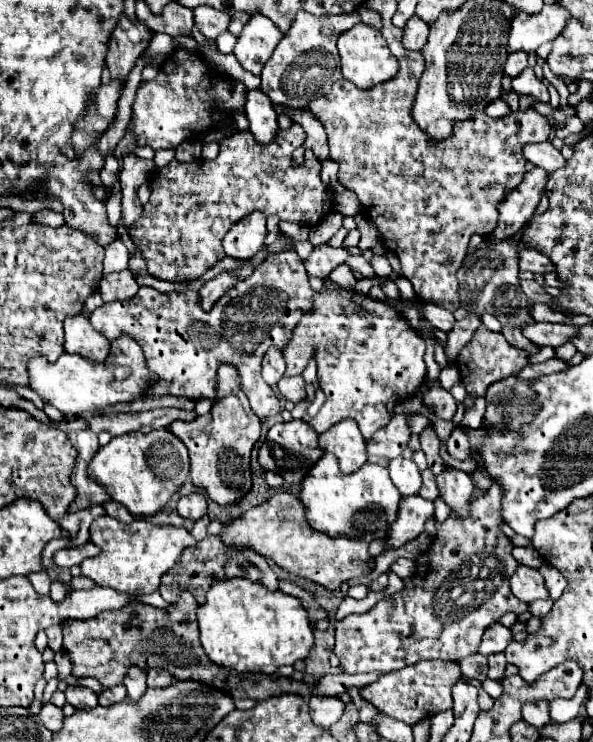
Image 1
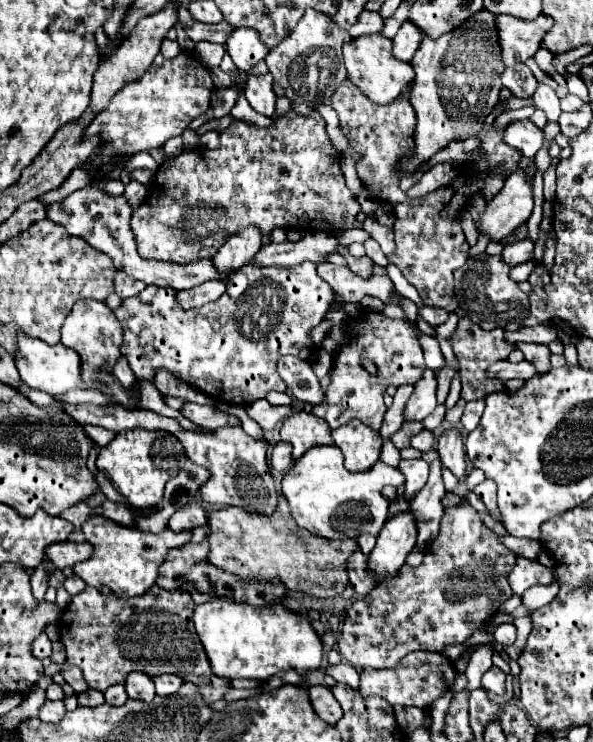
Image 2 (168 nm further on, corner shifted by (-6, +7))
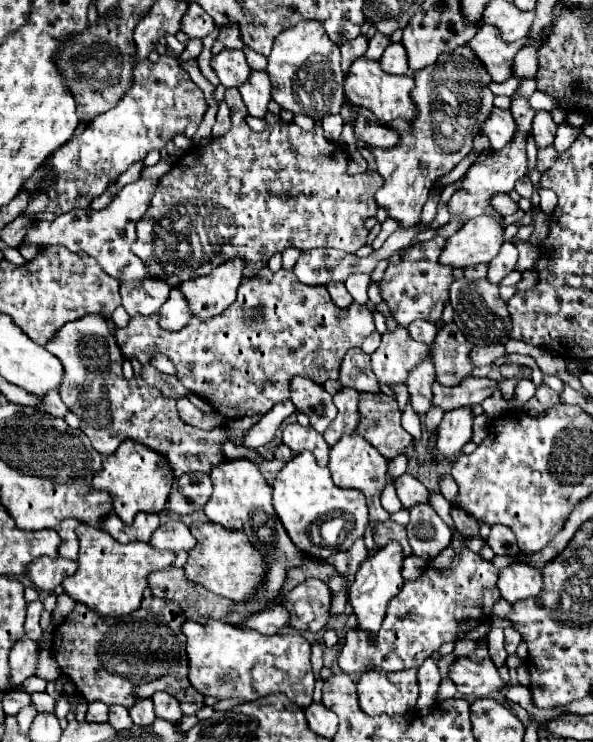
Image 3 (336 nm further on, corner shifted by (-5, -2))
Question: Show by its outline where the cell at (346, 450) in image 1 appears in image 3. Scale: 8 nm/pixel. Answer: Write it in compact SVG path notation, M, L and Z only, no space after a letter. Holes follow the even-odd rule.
M342 436L342 440L330 448L328 468L332 472L332 480L336 486L356 488L356 490L364 492L364 496L368 500L370 520L380 520L380 522L390 520L390 514L380 506L380 494L386 486L388 460L384 456L380 456L380 452L376 452L376 448L372 448L362 436Z

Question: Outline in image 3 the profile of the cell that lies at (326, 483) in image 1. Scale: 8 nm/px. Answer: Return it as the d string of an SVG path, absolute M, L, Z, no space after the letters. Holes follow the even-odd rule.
M312 452L296 454L272 480L274 510L284 524L290 540L302 552L314 558L330 558L332 554L346 550L354 544L356 538L364 536L368 524L366 498L358 490L344 490L332 482L330 470L316 464ZM330 518L342 518L342 530L336 538L324 538L324 522Z

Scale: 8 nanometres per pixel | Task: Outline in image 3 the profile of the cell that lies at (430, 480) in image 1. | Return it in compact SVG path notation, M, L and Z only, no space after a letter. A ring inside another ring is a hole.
M418 504L410 508L410 522L406 528L408 542L414 554L422 560L432 560L432 556L438 556L438 552L444 550L452 540L450 528L430 504Z

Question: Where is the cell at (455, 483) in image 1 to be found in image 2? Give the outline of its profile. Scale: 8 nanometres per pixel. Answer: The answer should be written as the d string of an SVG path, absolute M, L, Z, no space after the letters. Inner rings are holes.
M457 429L445 431L437 441L437 451L441 455L441 463L457 477L467 477L467 463L465 463L465 445Z

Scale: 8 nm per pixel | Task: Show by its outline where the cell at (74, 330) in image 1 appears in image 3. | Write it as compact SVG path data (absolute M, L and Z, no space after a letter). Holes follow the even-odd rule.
M98 314L64 324L54 340L46 344L46 350L64 366L64 380L58 388L62 402L78 416L80 430L90 438L92 446L102 456L110 456L120 442L134 440L166 456L174 478L188 472L210 474L216 464L224 464L224 460L228 460L222 452L222 446L228 442L224 428L210 432L194 428L180 420L174 398L162 396L162 392L154 386L140 390L136 378L124 380L124 358L120 356L120 348L108 330L108 324Z

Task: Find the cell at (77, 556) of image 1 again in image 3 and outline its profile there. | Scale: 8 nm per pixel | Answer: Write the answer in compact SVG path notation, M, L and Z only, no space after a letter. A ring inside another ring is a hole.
M36 558L32 560L32 564L28 564L28 572L26 576L30 578L30 582L34 584L36 590L42 592L52 592L66 576L72 576L76 572L76 562L74 560L66 560L66 558Z

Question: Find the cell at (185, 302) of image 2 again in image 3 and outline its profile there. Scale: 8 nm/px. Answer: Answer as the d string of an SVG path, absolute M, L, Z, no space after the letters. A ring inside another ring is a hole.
M172 288L170 298L160 308L158 316L160 316L160 328L170 330L170 332L176 332L176 330L180 330L188 324L190 308L188 308L188 302L186 302L184 294L178 288Z

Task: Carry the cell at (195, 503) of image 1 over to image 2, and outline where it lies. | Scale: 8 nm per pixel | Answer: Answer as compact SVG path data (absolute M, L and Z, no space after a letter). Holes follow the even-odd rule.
M193 501L189 505L183 505L177 509L171 519L169 519L169 529L173 531L183 531L183 529L193 529L199 525L207 523L207 511L199 501Z

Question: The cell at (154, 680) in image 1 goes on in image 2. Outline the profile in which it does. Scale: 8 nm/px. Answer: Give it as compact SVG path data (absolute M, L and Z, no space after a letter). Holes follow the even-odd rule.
M159 675L159 677L153 677L153 683L157 687L157 695L175 695L183 679L177 675Z

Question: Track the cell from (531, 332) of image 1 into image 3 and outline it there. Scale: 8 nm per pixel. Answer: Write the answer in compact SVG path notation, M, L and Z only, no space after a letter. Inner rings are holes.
M496 344L496 346L476 346L472 350L472 364L488 366L496 358L500 358L500 356L504 356L504 346L502 344Z

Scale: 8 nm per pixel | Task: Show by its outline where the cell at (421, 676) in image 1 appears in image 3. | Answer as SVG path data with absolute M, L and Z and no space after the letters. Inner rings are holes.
M368 670L358 680L360 708L368 716L380 714L406 714L414 710L418 698L416 670L380 672Z

